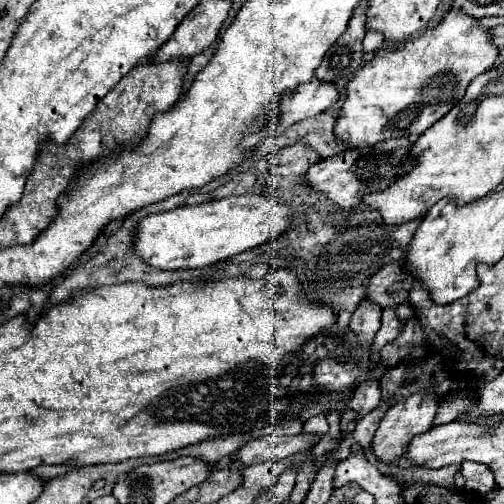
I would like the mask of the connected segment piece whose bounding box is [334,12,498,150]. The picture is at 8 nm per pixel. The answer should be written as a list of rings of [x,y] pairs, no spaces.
[[[448,12],[436,28],[426,30],[414,40],[408,40],[394,52],[380,50],[368,64],[360,68],[360,72],[346,84],[346,100],[334,126],[336,140],[346,144],[348,150],[374,146],[376,142],[384,142],[388,138],[408,138],[410,142],[416,142],[420,134],[424,134],[434,122],[448,114],[456,102],[460,102],[472,78],[494,66],[496,56],[498,48],[490,44],[488,30],[480,28],[478,20],[462,12]]]

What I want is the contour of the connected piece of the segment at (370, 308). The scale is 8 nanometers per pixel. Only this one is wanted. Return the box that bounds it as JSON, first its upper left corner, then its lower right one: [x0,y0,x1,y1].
[350,300,382,348]

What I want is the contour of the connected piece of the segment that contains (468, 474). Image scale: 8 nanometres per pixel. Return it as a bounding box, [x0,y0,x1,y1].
[458,460,496,496]

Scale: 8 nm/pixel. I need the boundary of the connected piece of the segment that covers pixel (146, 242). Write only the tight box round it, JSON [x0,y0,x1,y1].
[132,196,290,270]

